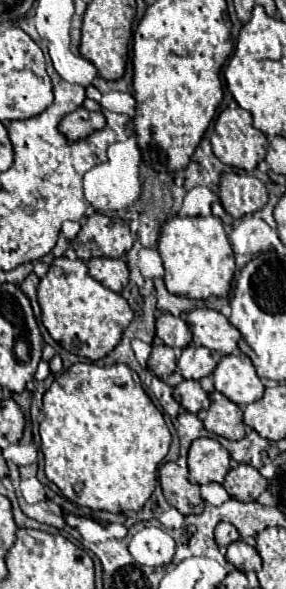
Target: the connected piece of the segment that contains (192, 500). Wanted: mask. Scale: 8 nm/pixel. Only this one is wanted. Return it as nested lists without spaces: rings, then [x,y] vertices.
[[[165,463],[159,469],[159,483],[167,503],[183,515],[197,515],[203,511],[205,501],[199,495],[199,485],[189,483],[189,471],[177,463]]]

